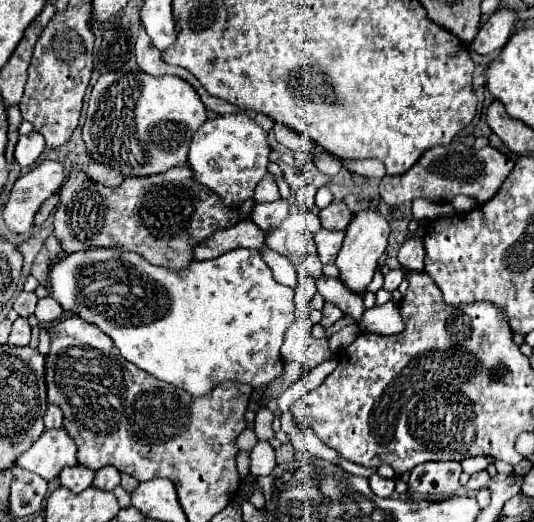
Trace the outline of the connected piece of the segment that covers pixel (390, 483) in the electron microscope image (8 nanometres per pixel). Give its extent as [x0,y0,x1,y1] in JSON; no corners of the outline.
[368,473,396,497]

